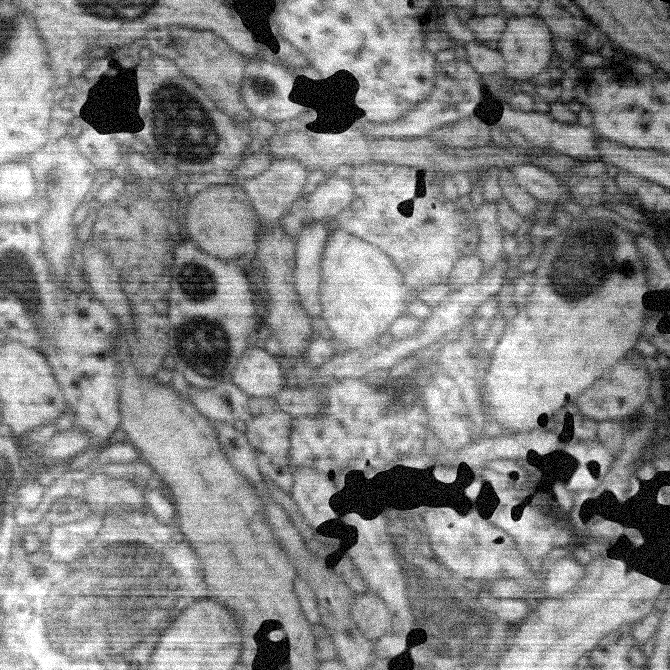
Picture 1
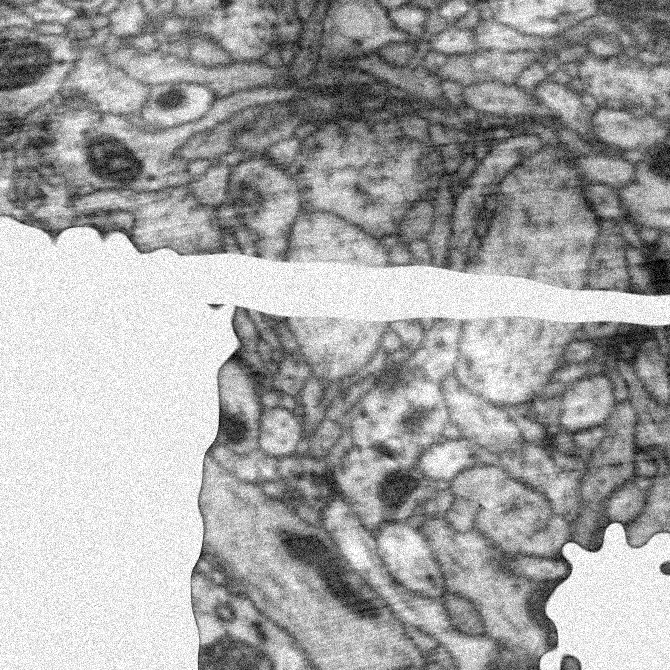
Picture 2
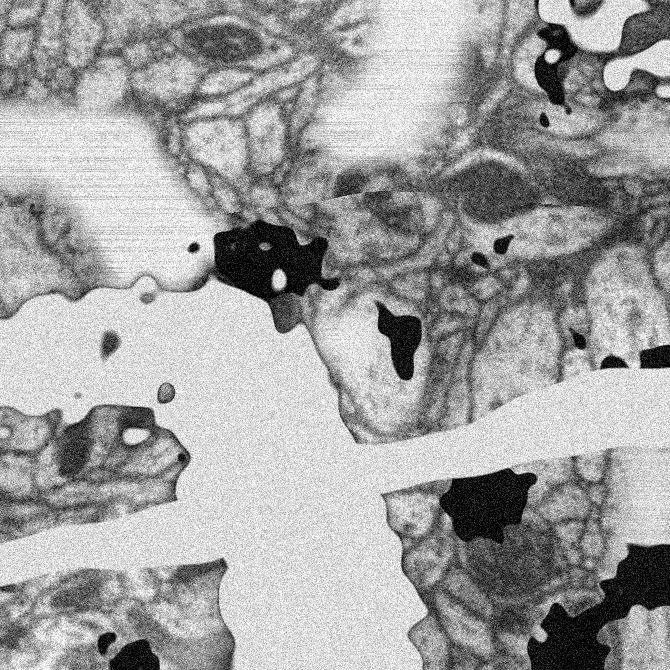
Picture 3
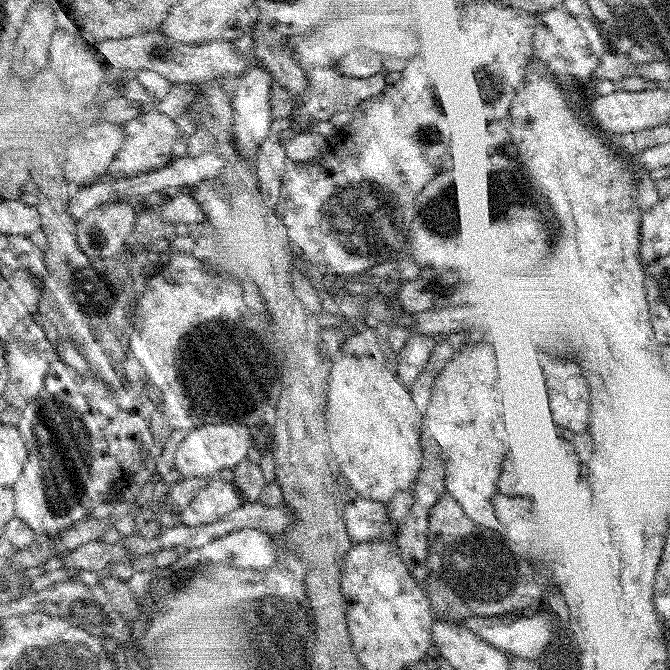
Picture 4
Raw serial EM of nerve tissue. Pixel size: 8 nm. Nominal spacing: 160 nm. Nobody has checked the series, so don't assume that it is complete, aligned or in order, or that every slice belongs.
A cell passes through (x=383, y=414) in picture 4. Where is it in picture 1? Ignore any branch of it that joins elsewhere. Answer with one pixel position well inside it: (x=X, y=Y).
(x=362, y=292)

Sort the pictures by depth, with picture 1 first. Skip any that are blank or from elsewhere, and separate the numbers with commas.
1, 2, 3, 4

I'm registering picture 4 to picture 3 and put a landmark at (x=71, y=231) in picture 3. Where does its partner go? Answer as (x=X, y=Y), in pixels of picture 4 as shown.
(x=49, y=267)

